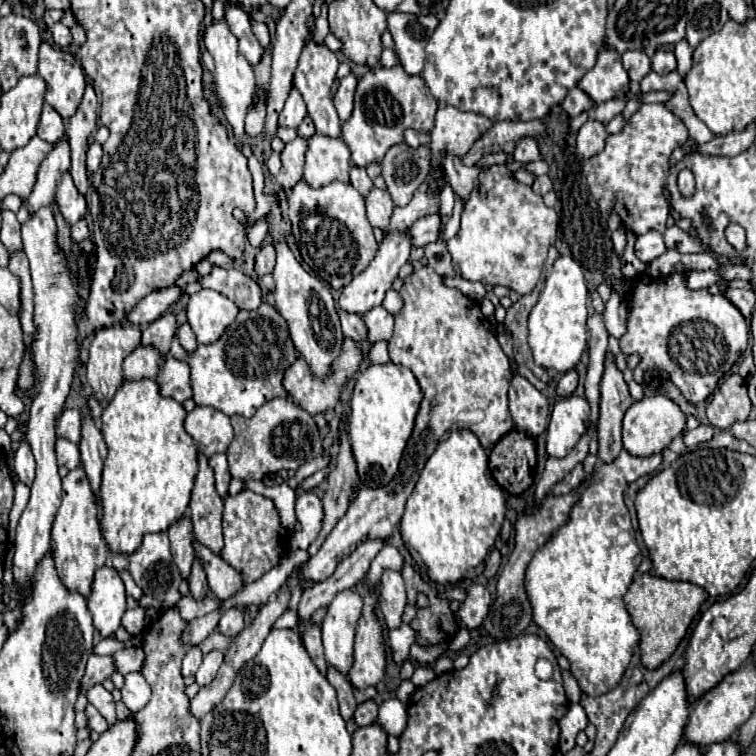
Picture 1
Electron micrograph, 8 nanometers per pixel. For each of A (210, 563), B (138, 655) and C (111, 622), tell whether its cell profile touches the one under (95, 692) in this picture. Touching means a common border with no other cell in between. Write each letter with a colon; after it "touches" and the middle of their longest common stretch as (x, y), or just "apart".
A: apart
B: apart
C: apart

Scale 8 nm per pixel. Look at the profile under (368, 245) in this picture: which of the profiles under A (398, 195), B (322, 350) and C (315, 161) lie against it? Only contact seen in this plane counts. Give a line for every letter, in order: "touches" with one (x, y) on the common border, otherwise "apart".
A: apart
B: touches (325, 283)
C: touches (325, 185)

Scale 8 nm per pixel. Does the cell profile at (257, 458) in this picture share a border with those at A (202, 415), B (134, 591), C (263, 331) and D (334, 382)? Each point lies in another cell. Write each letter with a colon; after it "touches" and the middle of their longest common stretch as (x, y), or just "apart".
A: touches (233, 434)
B: apart
C: touches (261, 406)
D: touches (299, 406)

